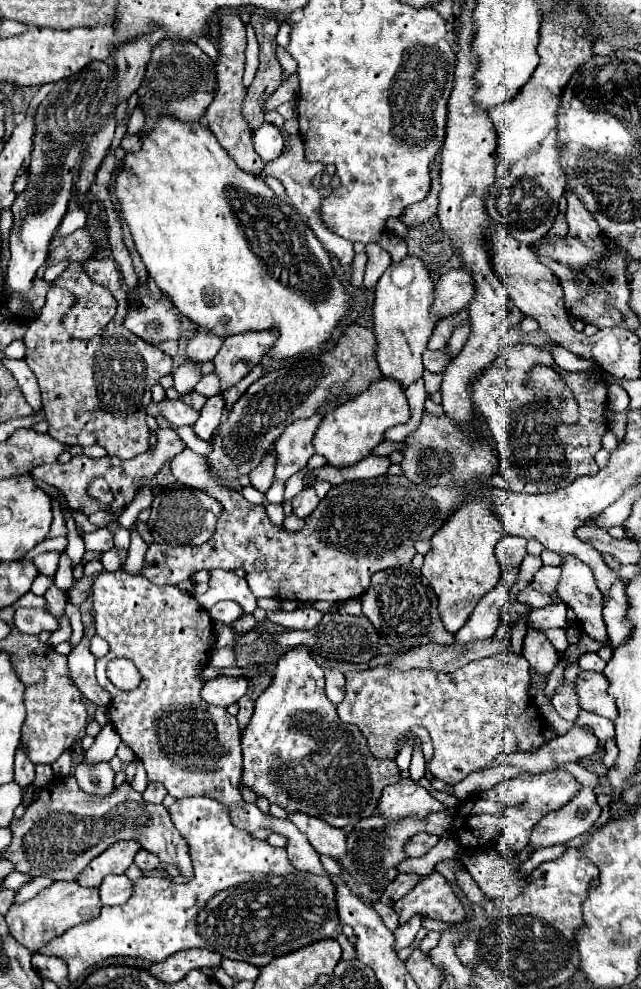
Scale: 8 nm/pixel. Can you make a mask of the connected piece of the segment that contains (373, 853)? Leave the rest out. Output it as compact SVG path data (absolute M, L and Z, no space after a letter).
M442 810L442 812L430 812L424 820L416 818L416 816L406 816L400 820L390 820L380 816L378 812L372 814L370 818L360 820L360 824L356 824L350 834L348 834L348 850L346 854L338 860L338 864L342 866L340 878L346 882L346 886L352 890L352 894L356 894L360 900L364 900L364 904L374 904L386 890L386 886L398 876L398 864L402 860L406 860L408 856L404 854L404 844L418 832L426 832L429 834L442 836L450 832L454 824L454 812L452 810Z

